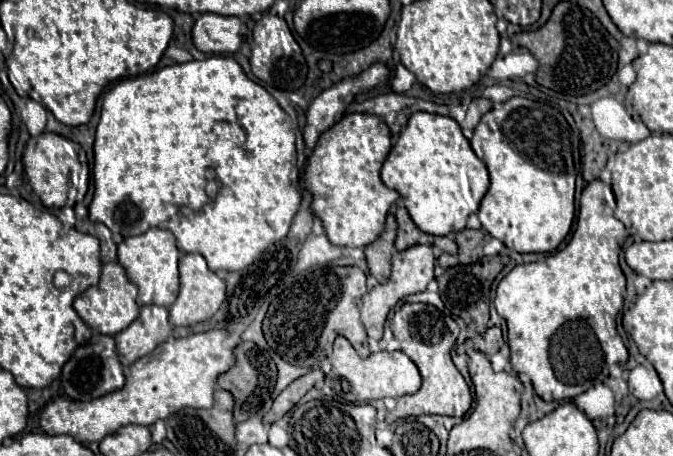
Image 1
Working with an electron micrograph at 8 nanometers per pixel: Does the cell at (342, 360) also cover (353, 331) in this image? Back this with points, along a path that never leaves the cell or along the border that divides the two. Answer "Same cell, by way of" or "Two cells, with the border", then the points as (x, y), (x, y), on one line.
Two cells, with the border (328, 360), (331, 356), (331, 349), (334, 346), (335, 338), (340, 335), (343, 335), (351, 342), (361, 358), (368, 358), (373, 353), (373, 350)

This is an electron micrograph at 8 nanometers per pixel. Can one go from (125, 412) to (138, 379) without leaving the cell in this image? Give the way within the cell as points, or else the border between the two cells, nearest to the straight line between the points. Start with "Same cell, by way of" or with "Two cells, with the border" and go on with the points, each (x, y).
Same cell, by way of (131, 395)

